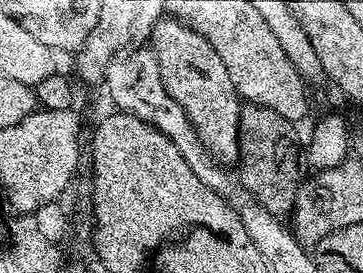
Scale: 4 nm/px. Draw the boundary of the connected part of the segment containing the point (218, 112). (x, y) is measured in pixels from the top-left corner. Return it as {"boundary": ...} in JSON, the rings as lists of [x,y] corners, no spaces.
{"boundary":[[[162,18],[153,27],[151,47],[159,62],[159,78],[167,94],[183,106],[199,142],[214,160],[225,166],[232,165],[232,160],[234,163],[239,157],[237,143],[243,101],[231,82],[231,74],[227,74],[227,66],[223,66],[223,58],[215,54],[215,46],[186,21]]]}

